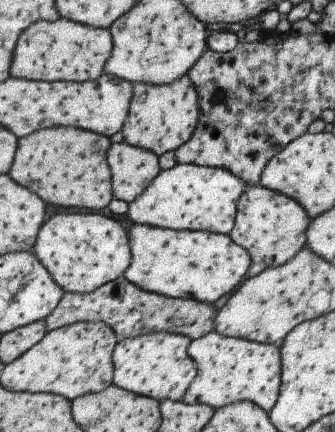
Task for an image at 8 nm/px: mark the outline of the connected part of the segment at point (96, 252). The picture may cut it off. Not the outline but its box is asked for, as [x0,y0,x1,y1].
[34,212,131,293]

